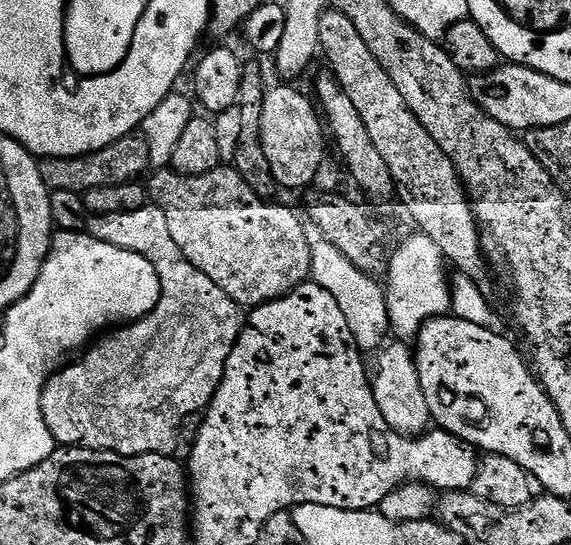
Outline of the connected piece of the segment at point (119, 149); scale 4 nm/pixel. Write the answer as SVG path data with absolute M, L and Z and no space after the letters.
M131 132L123 139L115 139L115 143L82 157L46 157L40 162L40 167L43 183L50 191L58 189L83 195L91 191L91 187L111 187L115 183L144 178L145 169L148 170L150 164L144 136Z

